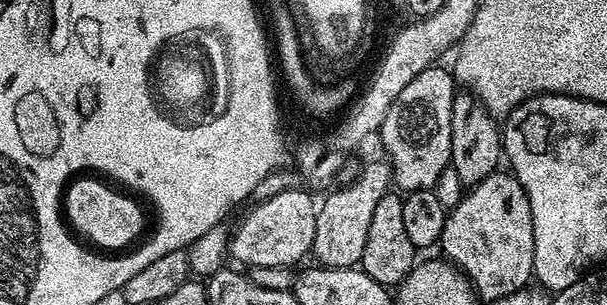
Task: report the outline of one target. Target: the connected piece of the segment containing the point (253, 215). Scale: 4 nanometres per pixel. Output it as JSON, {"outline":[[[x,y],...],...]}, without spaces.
{"outline":[[[288,188],[279,192],[278,195],[271,196],[270,199],[258,201],[253,207],[241,218],[241,223],[237,227],[232,227],[231,237],[229,240],[229,252],[232,261],[242,262],[245,268],[254,266],[283,266],[292,267],[292,262],[300,260],[304,254],[308,255],[313,248],[315,240],[315,220],[317,219],[318,203],[313,202],[313,198],[308,189],[295,190],[296,188]]]}

